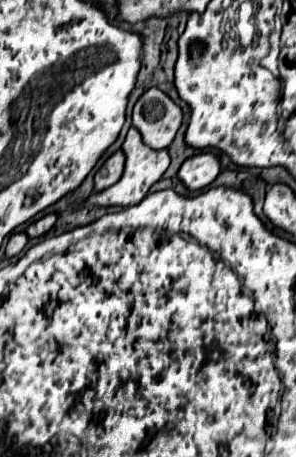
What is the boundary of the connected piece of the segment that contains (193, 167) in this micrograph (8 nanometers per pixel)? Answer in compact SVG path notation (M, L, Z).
M201 152L187 158L177 176L189 190L201 190L209 186L219 174L219 158L211 152Z

